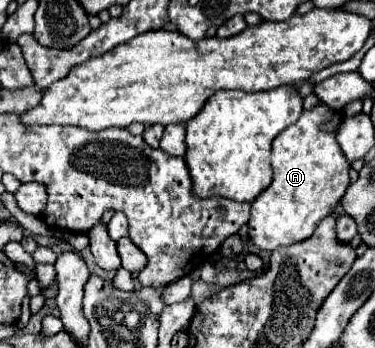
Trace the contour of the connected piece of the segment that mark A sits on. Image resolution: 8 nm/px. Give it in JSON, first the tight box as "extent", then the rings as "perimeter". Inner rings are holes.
{"extent":[249,103,349,251],"perimeter":[[[317,103],[313,109],[305,109],[295,125],[289,125],[273,139],[273,181],[271,185],[257,195],[251,205],[251,219],[249,219],[249,235],[253,243],[263,251],[273,251],[277,247],[289,247],[313,235],[315,225],[341,201],[349,187],[349,163],[347,157],[341,153],[337,145],[337,131],[325,131],[323,127],[337,117],[335,109]]]}

